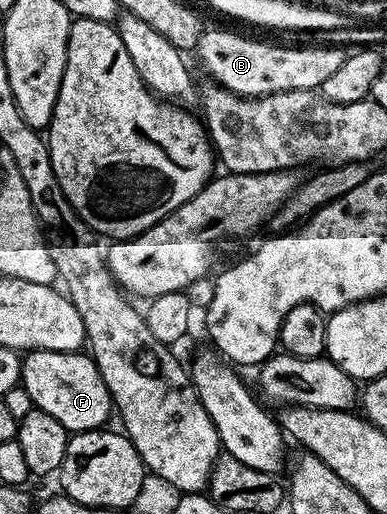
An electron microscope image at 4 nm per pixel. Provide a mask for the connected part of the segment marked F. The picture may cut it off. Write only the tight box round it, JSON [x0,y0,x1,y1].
[19,349,114,434]

